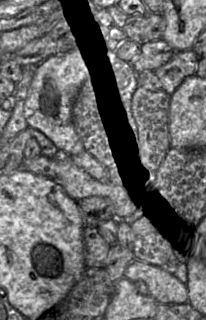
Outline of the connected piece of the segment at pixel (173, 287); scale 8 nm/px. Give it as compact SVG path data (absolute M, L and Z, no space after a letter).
M133 260L126 268L124 277L132 282L144 281L149 294L160 304L184 304L188 302L188 292L185 283L182 283L174 274L158 266Z

